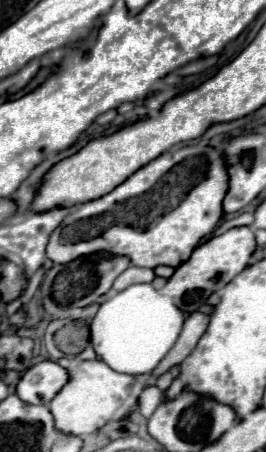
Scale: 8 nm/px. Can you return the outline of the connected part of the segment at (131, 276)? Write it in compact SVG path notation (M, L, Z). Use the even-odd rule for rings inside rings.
M130 266L130 268L126 268L126 270L114 280L114 286L112 286L112 288L114 288L116 292L120 292L120 290L132 286L132 284L152 282L154 278L156 278L154 270L150 270L150 268L136 268L136 266Z

